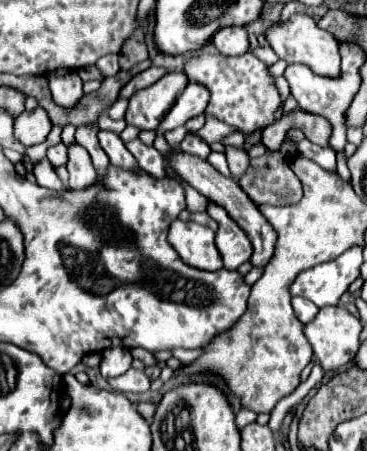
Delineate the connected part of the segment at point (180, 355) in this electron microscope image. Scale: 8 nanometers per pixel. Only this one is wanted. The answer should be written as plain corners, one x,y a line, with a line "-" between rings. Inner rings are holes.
179,348
172,350
171,353
175,358
179,359
182,364
187,364
198,358
202,354
202,350
199,348
191,350

